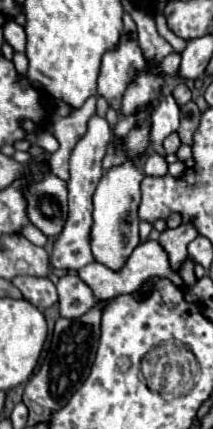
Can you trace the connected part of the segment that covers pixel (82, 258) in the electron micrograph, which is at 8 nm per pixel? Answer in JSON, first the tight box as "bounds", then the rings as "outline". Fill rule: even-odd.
{"bounds":[50,114,112,272],"outline":[[[94,114],[88,120],[86,134],[76,142],[76,146],[70,152],[70,180],[68,180],[68,220],[62,230],[62,234],[54,242],[54,252],[50,256],[50,268],[64,268],[70,272],[78,272],[86,264],[90,264],[94,258],[90,254],[90,222],[92,222],[92,194],[100,182],[102,176],[102,158],[106,156],[106,150],[112,142],[112,128],[104,118]]]}

